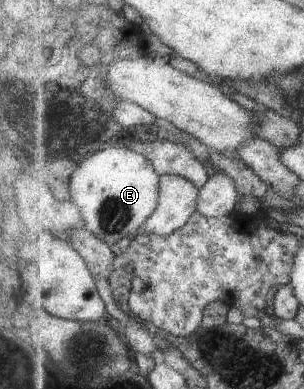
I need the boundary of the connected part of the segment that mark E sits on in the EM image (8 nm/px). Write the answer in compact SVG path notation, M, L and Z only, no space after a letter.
M110 146L88 156L74 172L70 190L86 227L109 246L126 243L148 222L160 202L161 176L147 156L129 148Z

